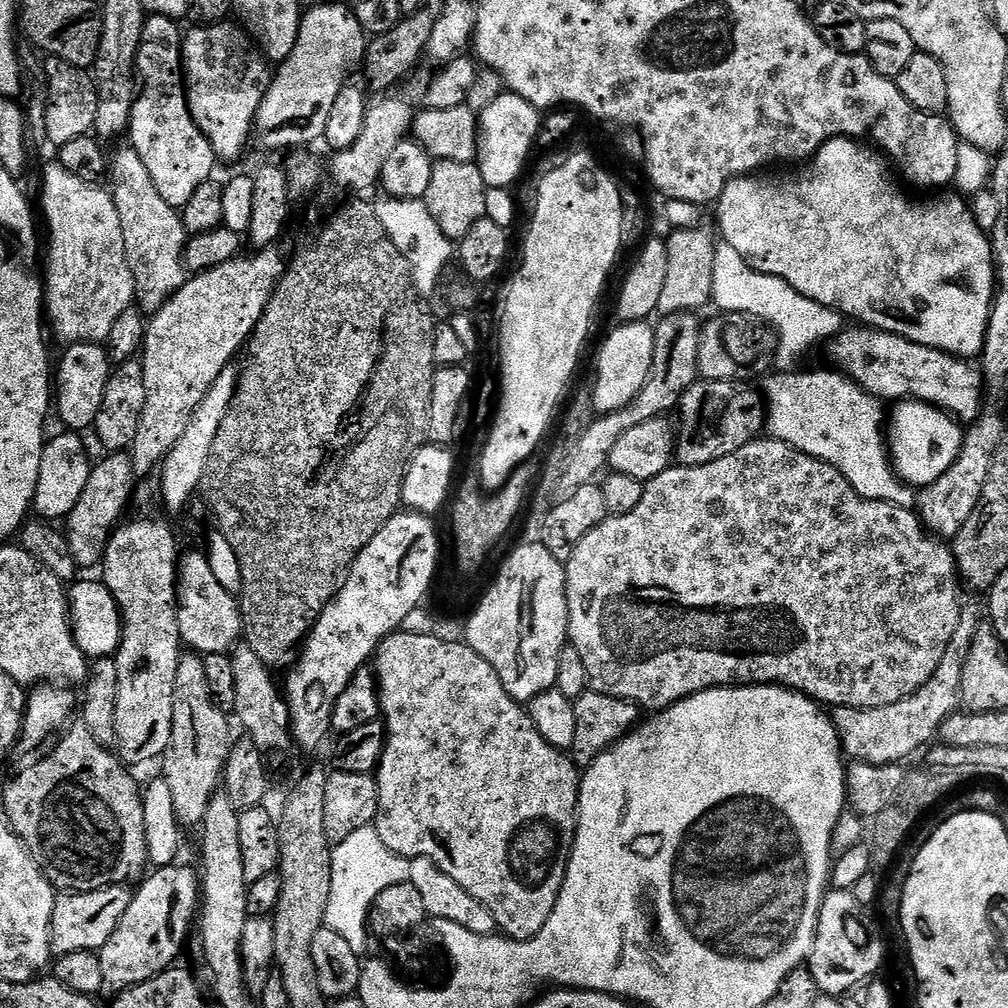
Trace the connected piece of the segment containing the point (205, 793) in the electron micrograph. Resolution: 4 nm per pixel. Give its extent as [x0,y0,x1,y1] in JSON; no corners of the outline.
[162,654,234,825]

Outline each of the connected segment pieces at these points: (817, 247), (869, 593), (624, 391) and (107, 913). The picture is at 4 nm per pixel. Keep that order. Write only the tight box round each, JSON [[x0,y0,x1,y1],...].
[[714,136,996,357],[564,438,962,710],[591,320,656,413],[52,884,134,953]]

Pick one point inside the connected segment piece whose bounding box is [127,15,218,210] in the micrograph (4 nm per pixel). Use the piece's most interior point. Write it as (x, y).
(164, 134)

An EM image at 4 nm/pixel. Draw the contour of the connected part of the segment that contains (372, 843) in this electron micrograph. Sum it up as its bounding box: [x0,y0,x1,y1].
[324,826,410,955]

